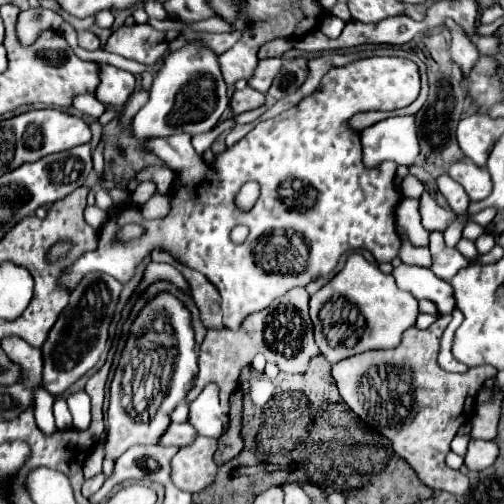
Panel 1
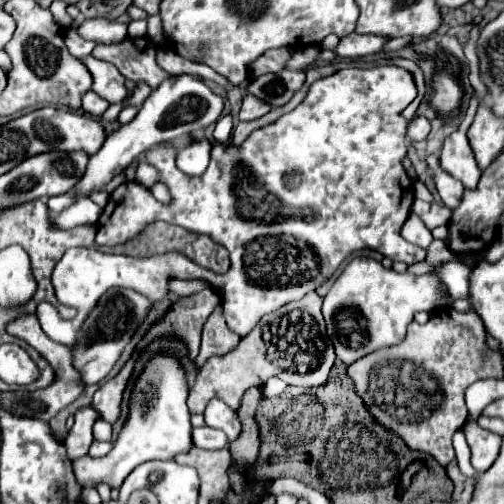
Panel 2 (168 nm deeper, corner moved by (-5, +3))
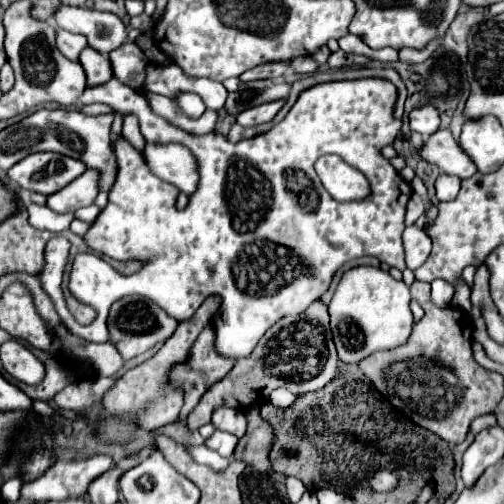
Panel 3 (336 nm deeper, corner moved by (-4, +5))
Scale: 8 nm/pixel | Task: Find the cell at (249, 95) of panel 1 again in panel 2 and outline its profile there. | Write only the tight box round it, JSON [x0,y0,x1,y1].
[238,95,270,121]

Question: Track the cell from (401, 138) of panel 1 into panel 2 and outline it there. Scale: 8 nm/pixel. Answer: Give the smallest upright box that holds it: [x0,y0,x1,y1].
[406,117,430,143]

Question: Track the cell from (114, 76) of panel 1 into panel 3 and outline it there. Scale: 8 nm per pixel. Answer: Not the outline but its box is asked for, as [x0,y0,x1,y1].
[79,47,113,87]

